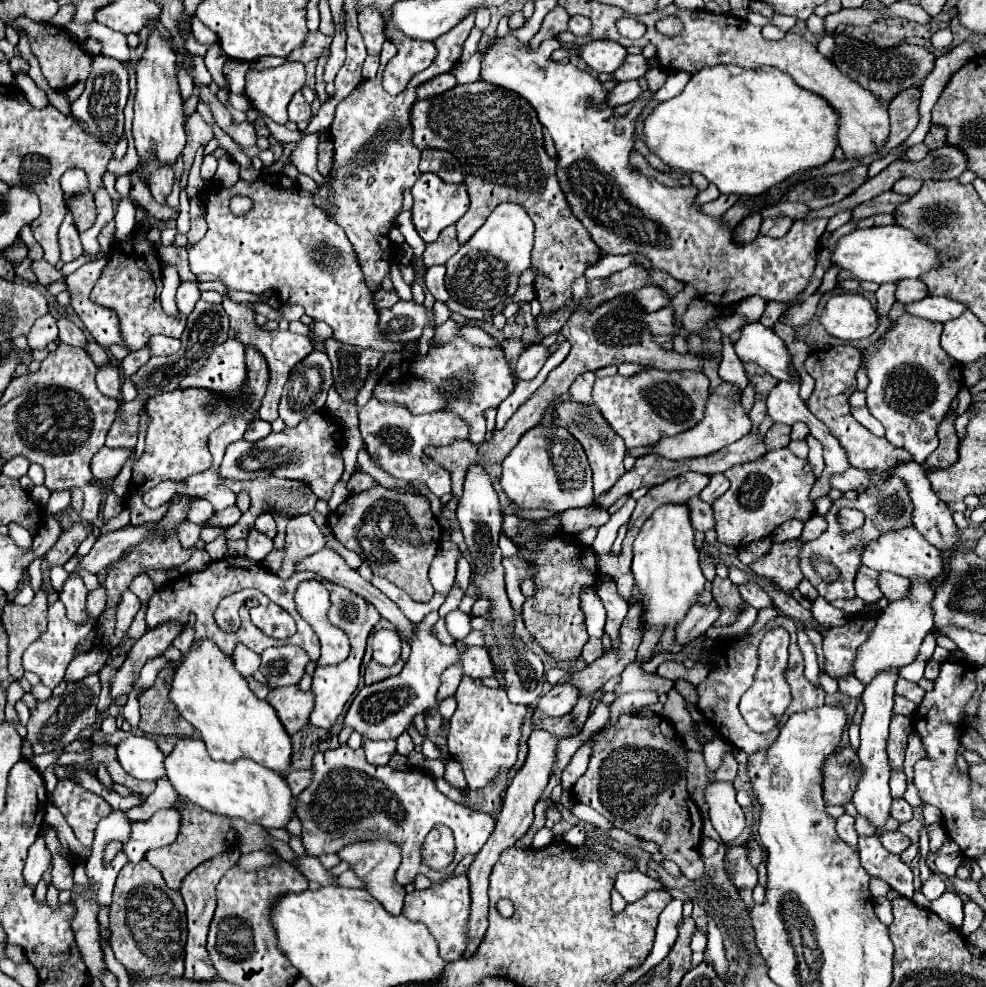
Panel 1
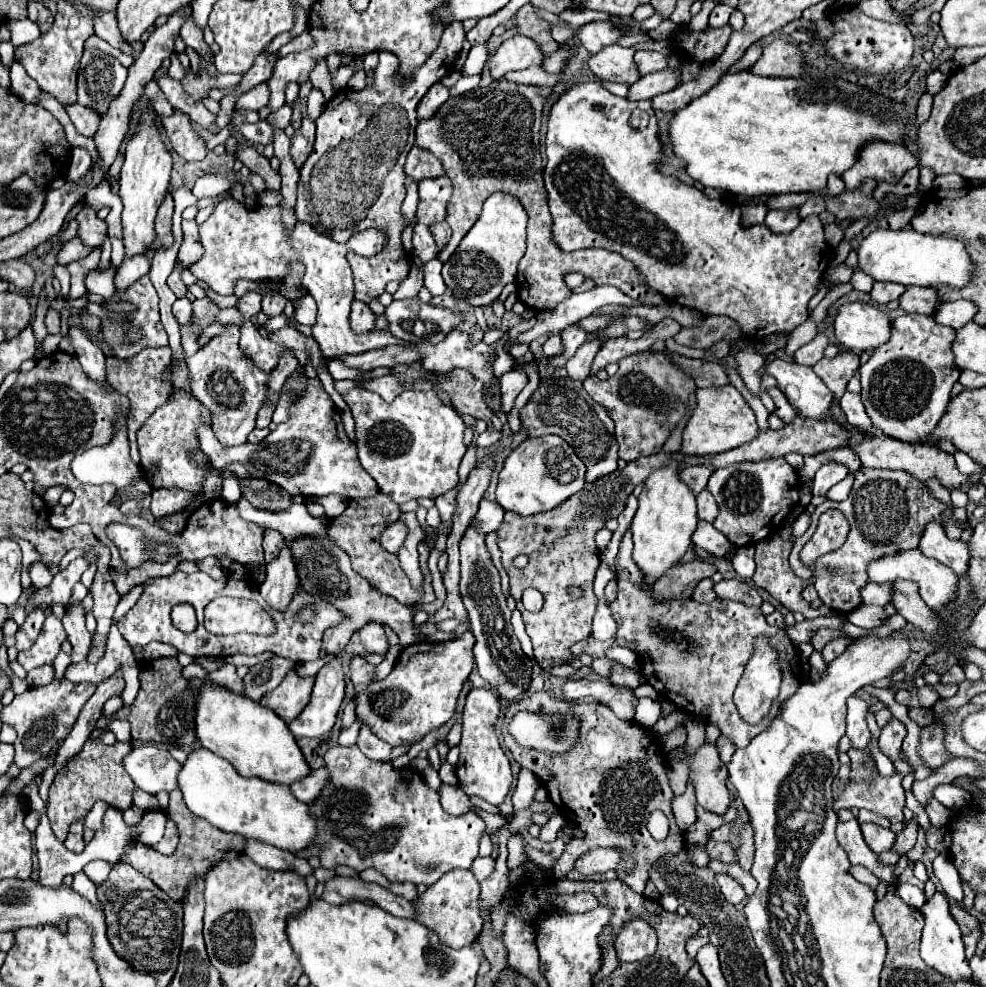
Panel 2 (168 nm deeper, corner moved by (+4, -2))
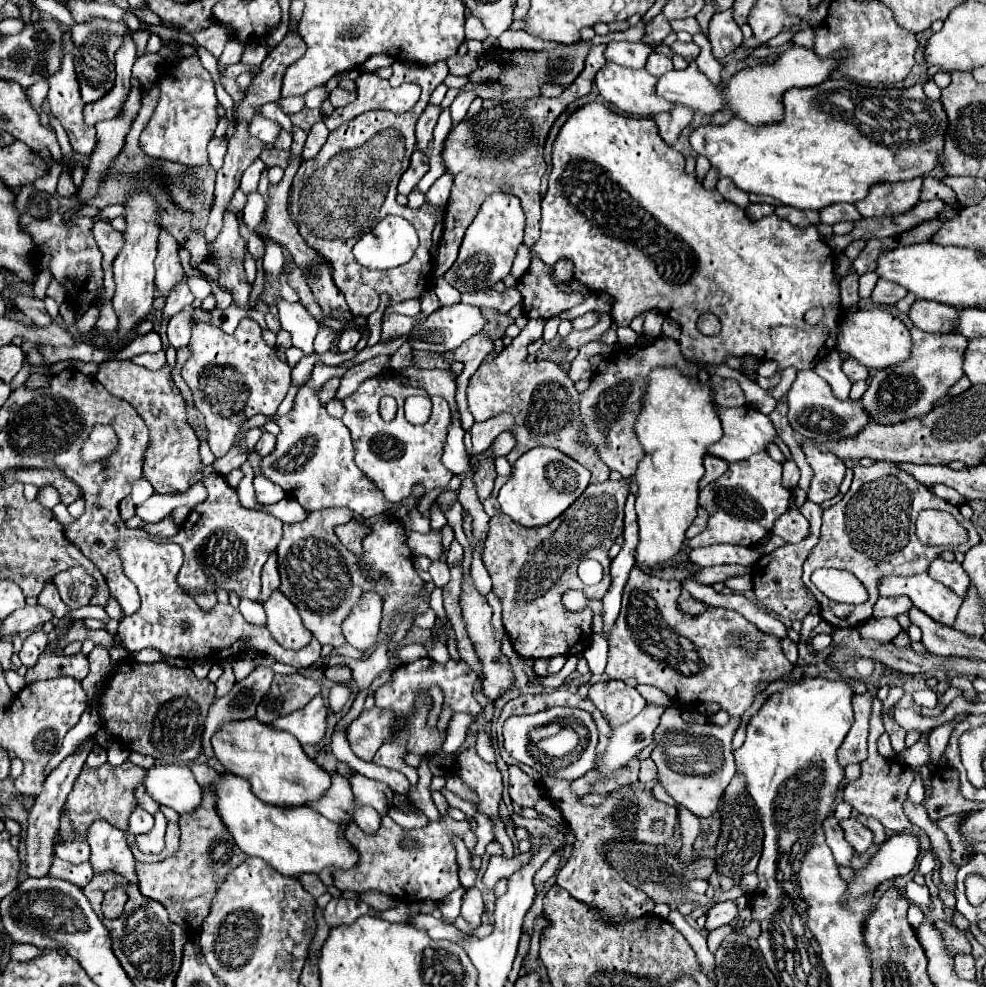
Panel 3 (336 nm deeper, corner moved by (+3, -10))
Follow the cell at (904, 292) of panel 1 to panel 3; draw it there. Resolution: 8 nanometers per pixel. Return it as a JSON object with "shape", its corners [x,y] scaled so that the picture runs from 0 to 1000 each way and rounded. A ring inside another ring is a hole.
{"shape":[[[930,304],[922,314],[924,326],[938,334],[948,338],[967,338],[971,336],[971,324],[973,314],[954,306],[942,306],[942,304]]]}

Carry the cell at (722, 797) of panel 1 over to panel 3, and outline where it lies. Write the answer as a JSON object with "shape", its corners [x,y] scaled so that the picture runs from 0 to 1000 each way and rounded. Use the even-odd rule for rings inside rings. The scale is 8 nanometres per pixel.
{"shape":[[[681,715],[674,717],[674,723],[670,725],[670,734],[664,740],[666,756],[660,762],[660,770],[668,780],[668,790],[676,804],[705,827],[717,829],[727,821],[729,809],[745,784],[741,750],[749,732],[749,725],[741,727],[735,736],[695,732],[689,719]]]}

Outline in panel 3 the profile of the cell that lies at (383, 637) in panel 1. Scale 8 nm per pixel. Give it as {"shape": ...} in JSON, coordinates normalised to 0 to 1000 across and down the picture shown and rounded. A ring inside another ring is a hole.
{"shape":[[[368,600],[364,612],[346,632],[350,648],[364,659],[374,659],[376,655],[380,655],[386,632],[386,618],[386,604],[382,604],[380,600]]]}

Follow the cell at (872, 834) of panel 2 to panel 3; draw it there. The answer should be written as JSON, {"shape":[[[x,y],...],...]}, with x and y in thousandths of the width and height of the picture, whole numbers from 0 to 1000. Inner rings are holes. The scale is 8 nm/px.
{"shape":[[[859,829],[859,831],[853,831],[851,833],[855,843],[857,843],[857,851],[873,865],[877,863],[883,855],[885,855],[885,845],[879,837],[875,837],[871,831],[867,829]]]}

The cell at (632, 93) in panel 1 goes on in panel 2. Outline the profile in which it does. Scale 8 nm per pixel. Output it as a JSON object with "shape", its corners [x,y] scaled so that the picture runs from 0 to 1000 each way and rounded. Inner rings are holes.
{"shape":[[[673,69],[663,75],[651,77],[645,85],[637,91],[637,101],[657,101],[667,95],[680,93],[690,85],[690,77],[682,69]]]}

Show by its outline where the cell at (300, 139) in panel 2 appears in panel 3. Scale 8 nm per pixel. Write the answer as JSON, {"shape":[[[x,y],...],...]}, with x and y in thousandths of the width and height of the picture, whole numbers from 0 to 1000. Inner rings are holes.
{"shape":[[[269,150],[263,160],[269,164],[269,168],[285,168],[285,170],[289,170],[291,162],[293,162],[293,154],[283,154],[281,150]]]}

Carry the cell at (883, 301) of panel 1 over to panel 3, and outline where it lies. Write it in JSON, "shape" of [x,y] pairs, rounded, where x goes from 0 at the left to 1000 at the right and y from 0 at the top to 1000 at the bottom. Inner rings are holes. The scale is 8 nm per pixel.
{"shape":[[[891,284],[885,298],[883,298],[883,304],[889,306],[889,308],[910,308],[914,302],[918,302],[920,294],[914,292],[912,288],[906,288],[902,284]]]}

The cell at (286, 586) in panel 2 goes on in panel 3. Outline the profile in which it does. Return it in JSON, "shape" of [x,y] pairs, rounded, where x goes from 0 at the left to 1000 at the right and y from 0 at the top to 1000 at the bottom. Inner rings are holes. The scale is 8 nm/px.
{"shape":[[[279,598],[267,614],[271,620],[269,634],[281,652],[293,659],[305,659],[309,652],[313,652],[313,648],[317,648],[313,638],[307,634],[301,616],[283,598]]]}

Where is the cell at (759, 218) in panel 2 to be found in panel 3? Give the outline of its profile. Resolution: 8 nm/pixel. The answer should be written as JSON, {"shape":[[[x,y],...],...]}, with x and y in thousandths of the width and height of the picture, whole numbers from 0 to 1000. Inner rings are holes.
{"shape":[[[762,205],[756,215],[758,215],[758,219],[762,223],[770,223],[770,221],[774,221],[778,217],[784,217],[784,213],[786,213],[784,207],[766,207],[766,205]]]}

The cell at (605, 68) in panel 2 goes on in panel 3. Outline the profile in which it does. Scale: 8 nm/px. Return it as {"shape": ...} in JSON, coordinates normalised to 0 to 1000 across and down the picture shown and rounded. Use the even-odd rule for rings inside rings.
{"shape":[[[616,63],[603,79],[603,87],[608,91],[608,95],[622,105],[630,116],[638,116],[638,118],[648,118],[648,120],[662,120],[664,116],[672,116],[672,113],[681,113],[683,105],[668,99],[664,95],[664,85],[666,79],[660,77],[656,71],[642,71],[642,69],[634,69],[628,67],[624,63]]]}

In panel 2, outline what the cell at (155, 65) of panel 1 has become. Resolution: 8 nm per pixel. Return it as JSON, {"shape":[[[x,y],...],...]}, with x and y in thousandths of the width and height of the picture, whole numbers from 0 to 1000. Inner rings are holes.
{"shape":[[[150,103],[150,107],[144,111],[144,120],[138,128],[138,134],[128,144],[128,162],[122,174],[122,201],[126,205],[124,215],[124,229],[126,229],[126,249],[128,249],[128,261],[136,257],[144,257],[152,251],[158,235],[156,235],[156,219],[166,203],[166,197],[170,193],[172,184],[172,172],[174,172],[174,158],[168,152],[168,146],[162,136],[162,126],[158,124],[160,116]]]}

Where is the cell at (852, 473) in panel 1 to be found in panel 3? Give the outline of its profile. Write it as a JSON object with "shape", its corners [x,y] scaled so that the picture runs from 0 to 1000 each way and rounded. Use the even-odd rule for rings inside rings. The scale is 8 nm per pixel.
{"shape":[[[814,446],[812,456],[825,476],[818,507],[827,511],[843,507],[847,501],[851,501],[851,490],[857,482],[857,470],[845,458],[833,456],[827,446]]]}

